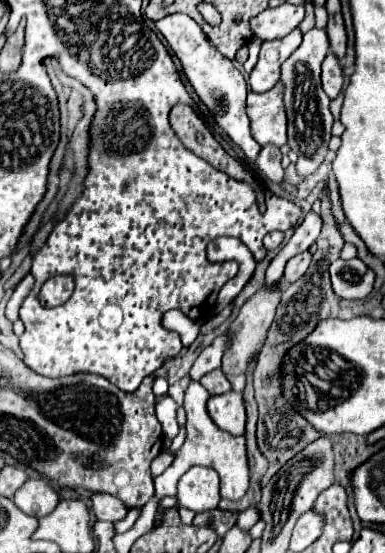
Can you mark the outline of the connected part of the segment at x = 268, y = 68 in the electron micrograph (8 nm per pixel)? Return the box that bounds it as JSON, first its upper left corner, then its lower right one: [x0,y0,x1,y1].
[248,28,302,92]

